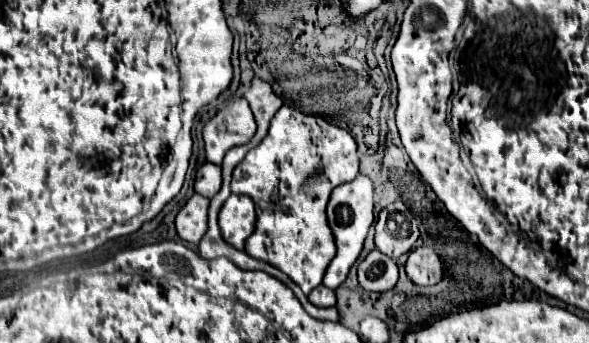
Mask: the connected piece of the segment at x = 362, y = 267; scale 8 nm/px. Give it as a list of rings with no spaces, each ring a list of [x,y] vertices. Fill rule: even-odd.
[[[378,249],[370,251],[366,255],[366,259],[358,265],[358,283],[366,289],[366,291],[376,291],[376,293],[384,293],[388,289],[392,289],[398,281],[398,267],[396,263],[380,253]]]

